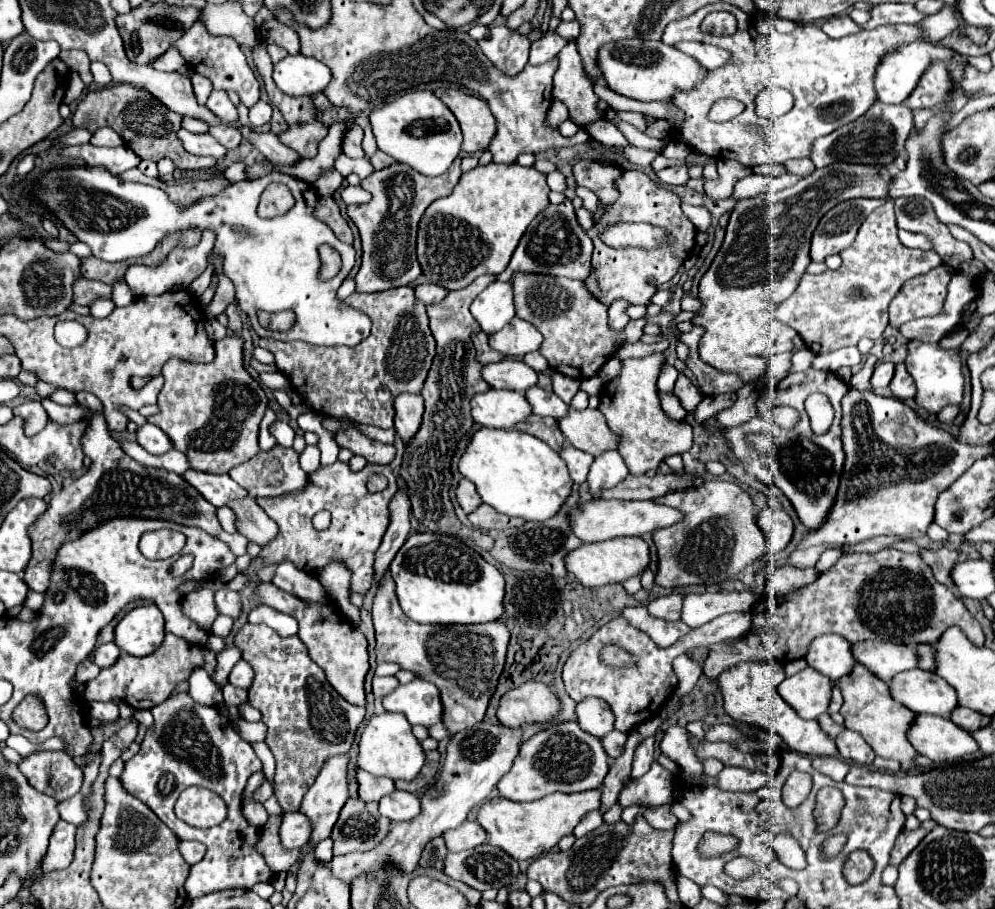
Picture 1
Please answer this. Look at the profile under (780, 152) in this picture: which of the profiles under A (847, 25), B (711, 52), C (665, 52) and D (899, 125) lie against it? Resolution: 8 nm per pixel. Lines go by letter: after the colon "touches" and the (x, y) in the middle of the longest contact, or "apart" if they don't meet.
A: touches (836, 37)
B: touches (726, 62)
C: touches (694, 88)
D: touches (839, 127)

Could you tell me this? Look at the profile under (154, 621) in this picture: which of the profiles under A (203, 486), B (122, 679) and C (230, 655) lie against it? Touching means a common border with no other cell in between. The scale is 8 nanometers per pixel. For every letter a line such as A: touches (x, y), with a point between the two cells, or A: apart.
A: apart
B: touches (146, 654)
C: apart

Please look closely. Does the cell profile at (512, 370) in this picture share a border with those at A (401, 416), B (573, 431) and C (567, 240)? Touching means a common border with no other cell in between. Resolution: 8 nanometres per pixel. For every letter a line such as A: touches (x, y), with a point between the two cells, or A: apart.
A: apart
B: apart
C: apart

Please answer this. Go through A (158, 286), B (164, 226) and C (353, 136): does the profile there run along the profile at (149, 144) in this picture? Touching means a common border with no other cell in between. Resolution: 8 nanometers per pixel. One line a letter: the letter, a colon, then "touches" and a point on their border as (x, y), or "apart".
A: apart
B: apart
C: apart

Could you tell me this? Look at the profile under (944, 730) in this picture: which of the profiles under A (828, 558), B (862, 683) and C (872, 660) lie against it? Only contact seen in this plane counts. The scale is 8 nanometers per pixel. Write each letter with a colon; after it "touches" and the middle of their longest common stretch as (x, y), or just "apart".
A: apart
B: touches (908, 736)
C: apart

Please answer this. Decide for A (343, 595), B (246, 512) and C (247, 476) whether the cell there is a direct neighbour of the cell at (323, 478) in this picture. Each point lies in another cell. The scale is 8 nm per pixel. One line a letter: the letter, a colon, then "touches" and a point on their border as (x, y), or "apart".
A: touches (346, 565)
B: touches (269, 518)
C: touches (286, 492)

